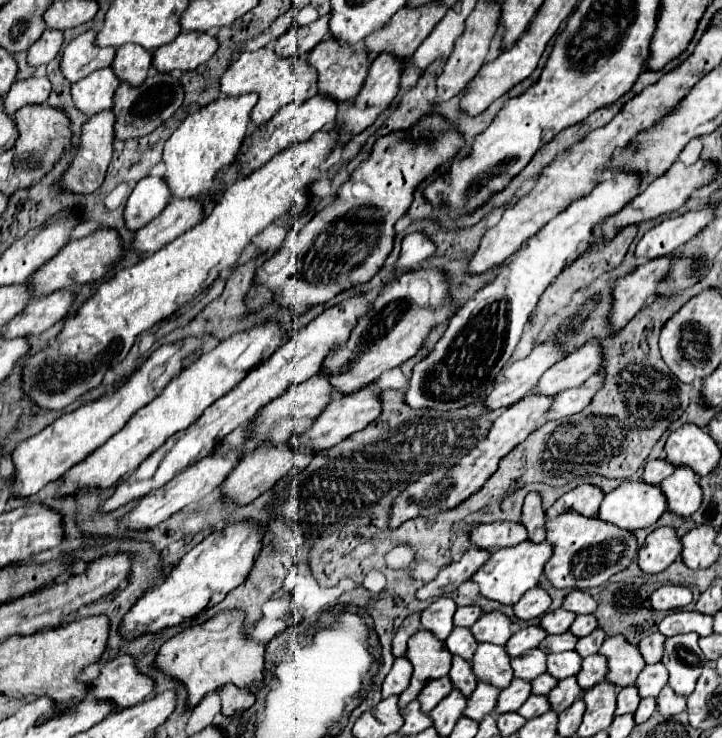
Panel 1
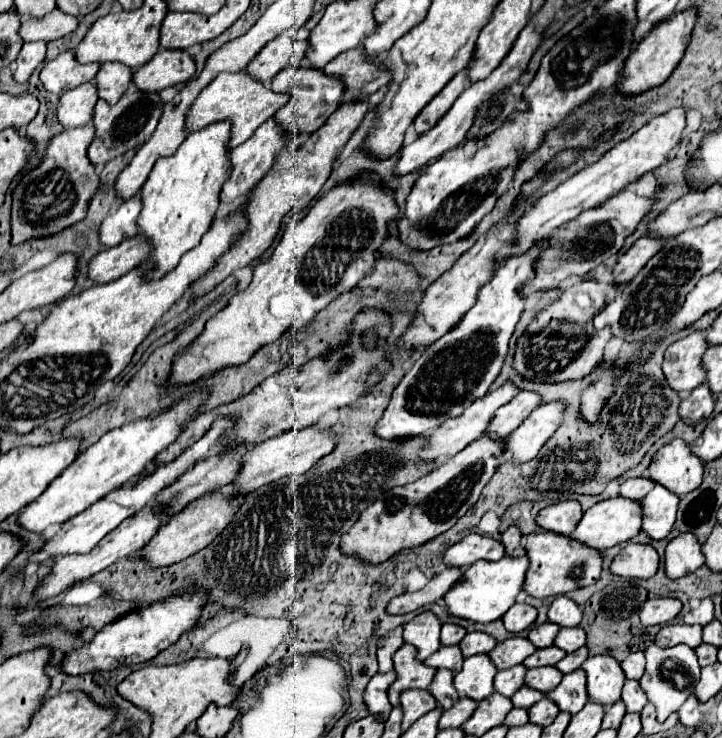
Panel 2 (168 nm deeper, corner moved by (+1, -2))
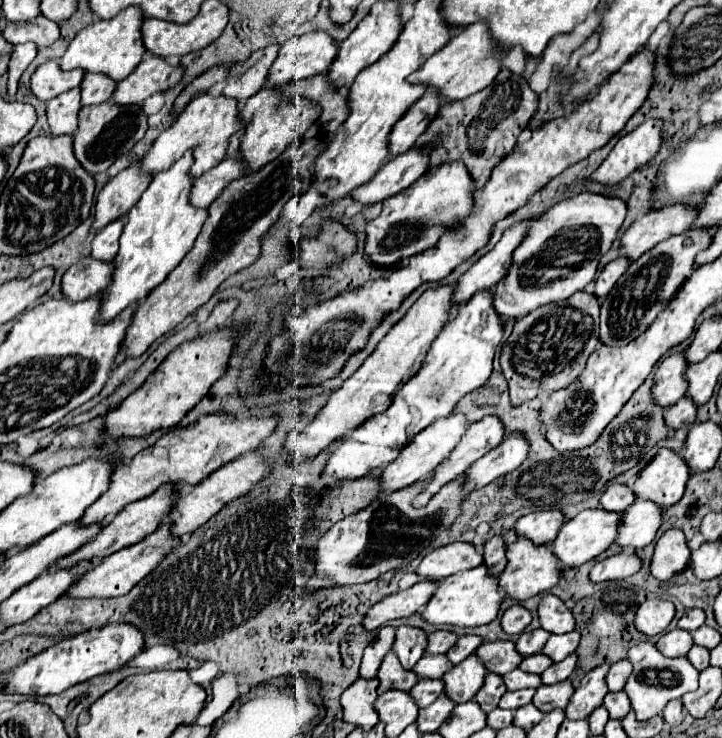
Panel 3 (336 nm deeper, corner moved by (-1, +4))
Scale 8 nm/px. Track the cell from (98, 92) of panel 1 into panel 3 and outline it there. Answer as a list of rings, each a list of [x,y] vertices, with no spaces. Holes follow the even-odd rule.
[[[80,88],[68,90],[50,100],[50,104],[46,104],[50,136],[74,134],[78,128],[78,110],[80,110]]]

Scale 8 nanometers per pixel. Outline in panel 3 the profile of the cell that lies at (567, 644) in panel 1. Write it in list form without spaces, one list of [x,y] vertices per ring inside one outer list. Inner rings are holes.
[[[534,654],[534,656],[526,656],[520,662],[520,670],[528,670],[528,674],[542,674],[548,666],[552,664],[550,658],[546,658],[544,654]]]

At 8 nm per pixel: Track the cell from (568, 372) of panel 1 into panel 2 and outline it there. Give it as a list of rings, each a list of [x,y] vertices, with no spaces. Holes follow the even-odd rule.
[[[522,390],[518,392],[508,404],[504,404],[494,420],[490,422],[486,434],[490,436],[500,436],[500,438],[506,438],[508,432],[514,432],[524,418],[530,416],[530,412],[534,408],[538,408],[542,404],[542,396],[538,392],[530,392],[530,390]]]

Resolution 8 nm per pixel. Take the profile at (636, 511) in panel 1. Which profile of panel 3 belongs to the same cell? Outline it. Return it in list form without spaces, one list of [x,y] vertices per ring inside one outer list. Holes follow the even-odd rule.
[[[584,510],[572,520],[564,522],[564,526],[558,530],[558,536],[550,544],[552,552],[558,556],[564,568],[576,568],[588,560],[594,560],[598,554],[608,550],[608,546],[614,542],[616,532],[618,532],[618,512],[608,512],[608,510]]]

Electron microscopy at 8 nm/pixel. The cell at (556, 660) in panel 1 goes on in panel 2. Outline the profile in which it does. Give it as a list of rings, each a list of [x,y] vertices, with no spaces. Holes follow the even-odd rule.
[[[544,666],[544,668],[530,668],[526,674],[524,684],[530,688],[536,688],[540,692],[550,692],[552,688],[556,688],[560,684],[560,680],[564,678],[562,672],[558,672],[558,668],[554,666]]]

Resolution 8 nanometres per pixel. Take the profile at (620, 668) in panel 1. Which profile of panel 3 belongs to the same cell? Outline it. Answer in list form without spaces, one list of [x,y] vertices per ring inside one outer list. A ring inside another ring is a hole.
[[[602,664],[594,670],[590,670],[582,678],[582,682],[574,690],[574,696],[570,698],[570,702],[564,710],[568,720],[584,720],[584,718],[590,716],[590,712],[594,708],[602,706],[602,700],[608,694],[608,686],[606,686],[608,668],[610,668],[608,664]]]

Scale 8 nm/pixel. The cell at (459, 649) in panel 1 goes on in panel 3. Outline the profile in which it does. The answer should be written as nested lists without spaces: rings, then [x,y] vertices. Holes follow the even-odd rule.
[[[438,654],[438,656],[422,656],[416,666],[412,668],[414,674],[418,674],[418,678],[442,678],[442,674],[446,670],[452,668],[452,662],[446,658],[446,654]]]

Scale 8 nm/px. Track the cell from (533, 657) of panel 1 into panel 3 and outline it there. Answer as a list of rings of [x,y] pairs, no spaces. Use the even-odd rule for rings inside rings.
[[[490,672],[490,674],[486,674],[484,684],[478,690],[478,694],[474,696],[474,700],[478,702],[478,706],[482,706],[484,712],[490,712],[490,710],[494,710],[498,706],[498,700],[500,700],[500,696],[504,692],[506,692],[506,688],[502,684],[502,678],[498,674]]]

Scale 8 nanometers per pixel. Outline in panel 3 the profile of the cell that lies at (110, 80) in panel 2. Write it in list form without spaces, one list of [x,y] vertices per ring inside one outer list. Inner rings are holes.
[[[86,74],[86,76],[84,76],[84,82],[80,84],[82,106],[108,102],[110,96],[112,96],[112,92],[114,92],[114,88],[116,88],[116,82],[112,82],[108,76]]]

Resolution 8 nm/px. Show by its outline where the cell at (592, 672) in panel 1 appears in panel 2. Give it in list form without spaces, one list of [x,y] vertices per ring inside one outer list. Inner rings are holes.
[[[578,668],[576,672],[570,672],[562,678],[562,682],[546,694],[550,700],[554,700],[560,710],[566,710],[570,714],[576,714],[584,708],[588,702],[588,692],[586,692],[586,676],[584,670]]]

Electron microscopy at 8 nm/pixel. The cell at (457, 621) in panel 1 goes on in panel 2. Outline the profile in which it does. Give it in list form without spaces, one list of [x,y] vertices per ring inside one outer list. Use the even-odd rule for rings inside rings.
[[[446,622],[446,624],[442,626],[442,636],[440,636],[440,640],[442,640],[444,646],[450,646],[450,644],[458,644],[458,642],[464,638],[464,634],[466,634],[466,628],[464,628],[464,626]]]

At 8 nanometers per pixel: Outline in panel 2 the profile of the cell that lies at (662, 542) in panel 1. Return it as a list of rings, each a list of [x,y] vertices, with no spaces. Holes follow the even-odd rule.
[[[634,544],[628,546],[614,558],[610,570],[612,574],[624,578],[652,578],[660,568],[660,556],[652,544]]]

